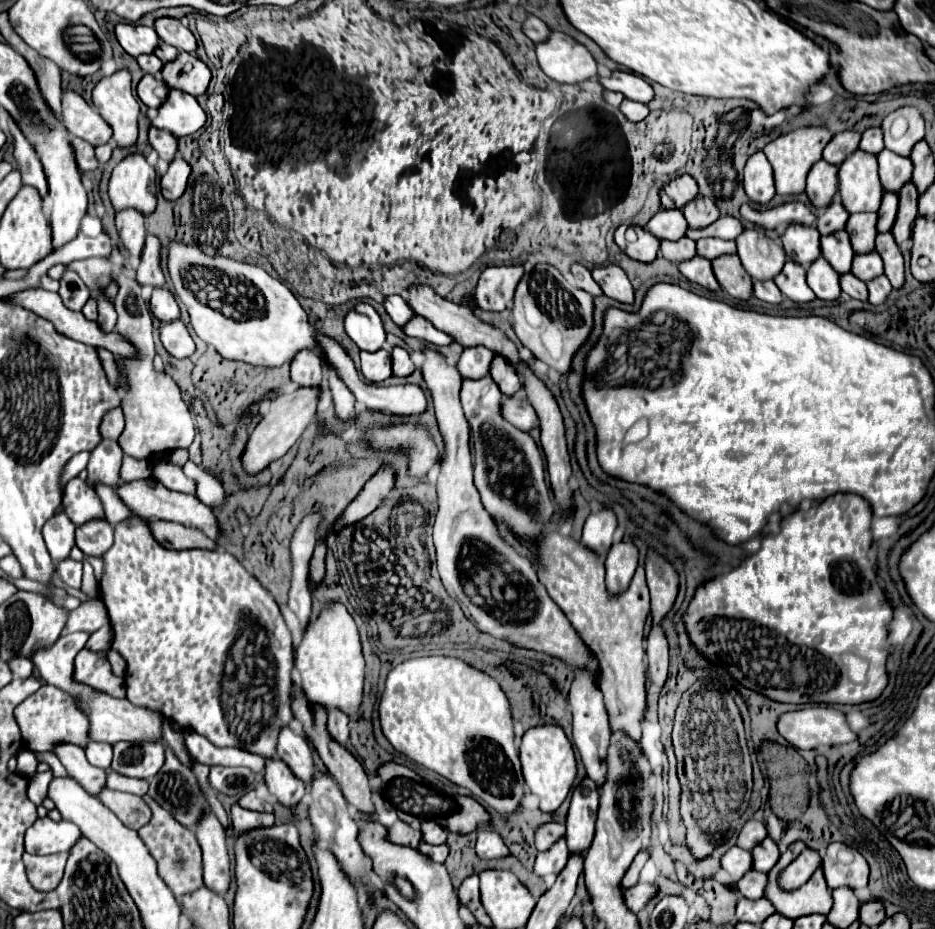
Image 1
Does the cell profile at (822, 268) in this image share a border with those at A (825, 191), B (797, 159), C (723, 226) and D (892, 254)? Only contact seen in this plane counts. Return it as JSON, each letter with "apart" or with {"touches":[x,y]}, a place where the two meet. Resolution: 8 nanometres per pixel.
{"A":"apart","B":"apart","C":"apart","D":"apart"}

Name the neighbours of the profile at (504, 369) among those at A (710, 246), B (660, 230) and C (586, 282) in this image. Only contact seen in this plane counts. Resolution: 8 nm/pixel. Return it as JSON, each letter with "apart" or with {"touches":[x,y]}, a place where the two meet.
{"A":"apart","B":"apart","C":"apart"}

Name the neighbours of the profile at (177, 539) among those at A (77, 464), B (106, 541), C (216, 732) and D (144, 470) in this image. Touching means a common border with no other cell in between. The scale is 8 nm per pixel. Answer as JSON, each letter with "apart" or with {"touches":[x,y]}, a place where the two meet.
{"A":"apart","B":"apart","C":{"touches":[173,549]},"D":"apart"}

